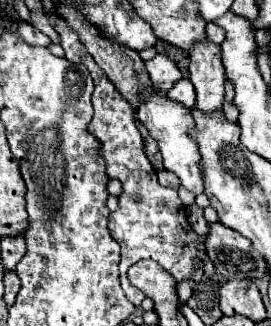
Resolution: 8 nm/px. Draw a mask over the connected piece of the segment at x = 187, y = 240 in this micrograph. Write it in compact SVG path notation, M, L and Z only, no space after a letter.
M59 19L55 23L55 29L61 35L61 47L65 49L65 57L73 63L87 65L87 69L91 71L91 77L95 81L95 91L93 91L95 115L89 123L89 131L103 145L103 151L105 151L103 157L107 159L107 175L113 179L119 179L123 183L123 193L119 195L119 209L113 211L111 219L109 219L113 239L119 241L119 245L121 245L121 261L119 261L121 287L133 305L141 305L145 295L129 283L127 269L141 259L153 259L165 271L169 271L177 281L187 279L187 277L191 277L191 271L195 269L197 259L199 261L203 259L201 245L205 243L205 239L191 229L191 225L187 221L185 207L183 207L181 199L177 197L177 191L161 187L157 183L157 173L143 151L143 137L141 137L139 129L135 127L133 107L123 99L123 95L119 95L115 85L109 83L107 75L99 67L91 67L89 53L85 53L83 43L67 27L67 23L63 19Z

